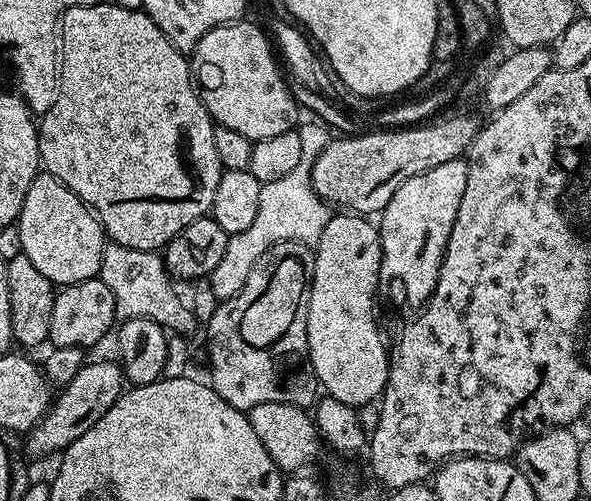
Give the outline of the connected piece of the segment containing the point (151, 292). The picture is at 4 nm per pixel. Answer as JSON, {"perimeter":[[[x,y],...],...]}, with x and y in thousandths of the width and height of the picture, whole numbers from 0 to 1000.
{"perimeter":[[[193,483],[176,485],[166,557],[184,571],[193,595],[195,627],[203,641],[225,635],[266,641],[277,657],[310,677],[325,675],[335,655],[338,661],[340,643],[337,647],[328,623],[296,589],[296,575],[289,569],[293,555],[267,501],[225,499]]]}

